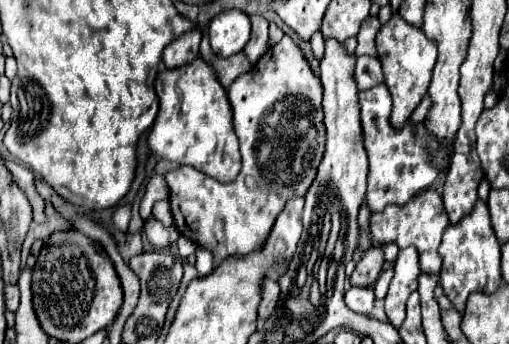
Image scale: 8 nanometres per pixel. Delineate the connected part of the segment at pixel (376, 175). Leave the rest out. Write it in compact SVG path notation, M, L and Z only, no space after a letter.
M384 83L360 91L358 93L360 103L360 123L362 123L362 137L364 137L364 149L368 155L368 191L366 201L370 211L382 211L386 205L406 205L408 199L412 199L416 193L424 191L432 185L432 181L438 175L438 169L430 161L430 151L426 145L430 145L424 123L418 127L412 127L406 123L400 131L396 131L390 125L390 109L392 99L388 93L388 87Z

